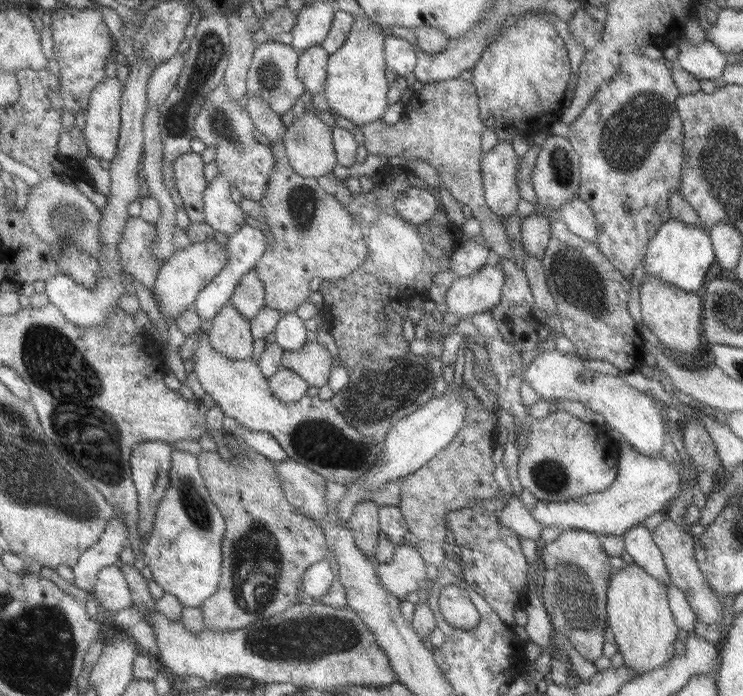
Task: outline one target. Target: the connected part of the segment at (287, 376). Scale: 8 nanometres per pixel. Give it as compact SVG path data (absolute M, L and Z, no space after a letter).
M282 367L270 378L272 392L284 404L298 402L307 396L307 390L310 387L308 383L305 378L301 378L299 374L287 367Z

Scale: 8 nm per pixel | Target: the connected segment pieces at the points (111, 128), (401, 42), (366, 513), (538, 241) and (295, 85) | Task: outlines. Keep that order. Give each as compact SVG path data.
M107 77L95 87L86 111L84 135L91 155L110 163L119 144L123 90L119 78Z
M387 35L386 37L386 65L398 76L407 76L414 72L417 63L415 48L405 39Z
M376 499L363 501L356 506L355 512L349 521L349 527L354 532L358 546L365 551L367 557L371 557L375 561L377 561L375 551L377 551L382 534L379 508Z
M531 214L522 218L519 242L522 250L532 258L541 259L549 242L549 218Z
M265 41L258 44L254 60L248 72L248 96L263 98L277 114L287 114L295 102L305 94L306 86L299 78L298 62L300 53L291 45L287 46L278 41Z

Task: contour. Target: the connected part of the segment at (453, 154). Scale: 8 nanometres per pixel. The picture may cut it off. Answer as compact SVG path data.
M461 77L427 83L409 98L407 114L394 125L383 119L363 125L364 146L371 154L381 154L387 159L401 156L407 161L420 158L437 170L440 180L461 206L471 209L471 216L478 220L480 235L494 258L505 258L515 265L515 259L505 234L504 220L486 206L482 188L480 136L484 131L478 112L478 95L472 83Z

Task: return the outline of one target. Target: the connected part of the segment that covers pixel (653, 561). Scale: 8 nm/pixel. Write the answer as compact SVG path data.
M639 523L637 526L629 528L622 536L623 552L627 556L631 556L632 562L639 568L643 568L655 580L668 585L670 582L667 578L666 566L658 547L651 539L650 531Z

